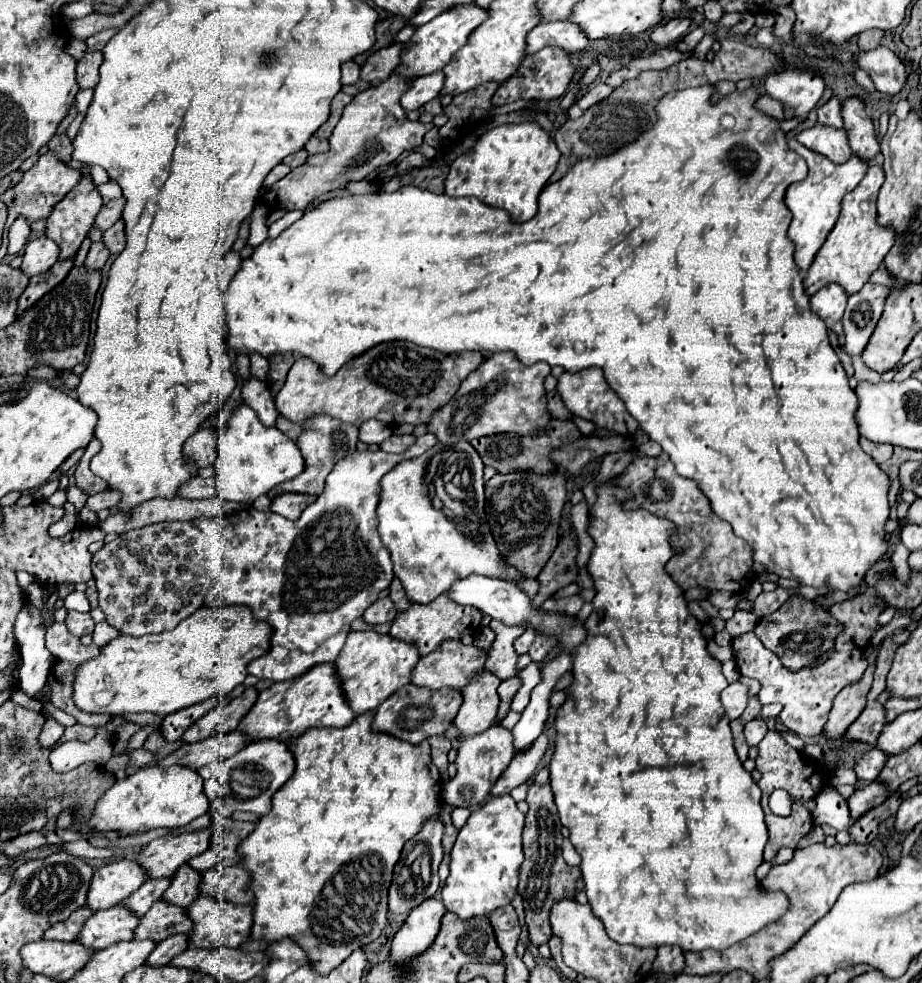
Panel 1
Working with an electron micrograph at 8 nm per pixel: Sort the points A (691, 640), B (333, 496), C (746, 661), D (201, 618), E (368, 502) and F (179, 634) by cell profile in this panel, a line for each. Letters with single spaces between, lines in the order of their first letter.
A
B E
C
D F

